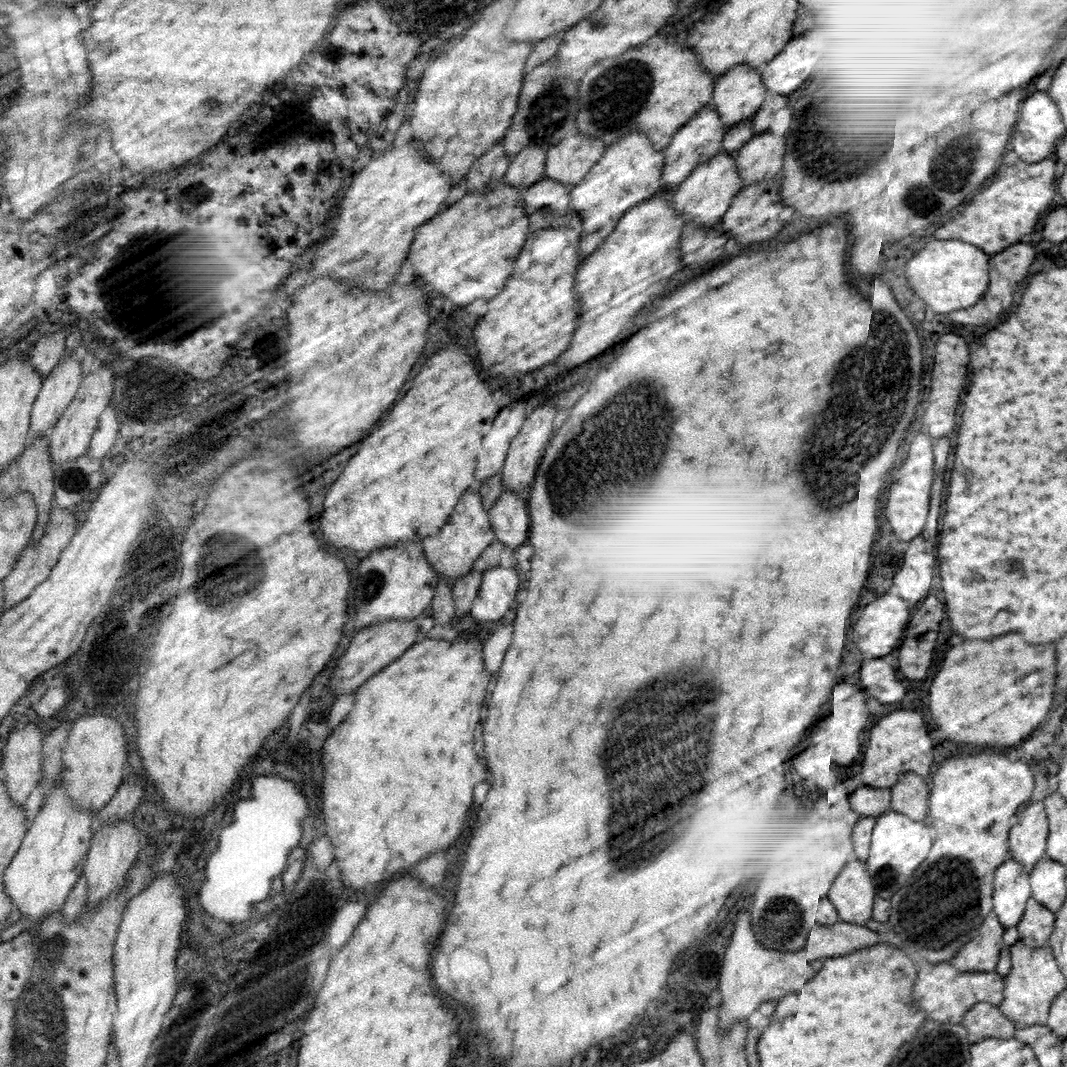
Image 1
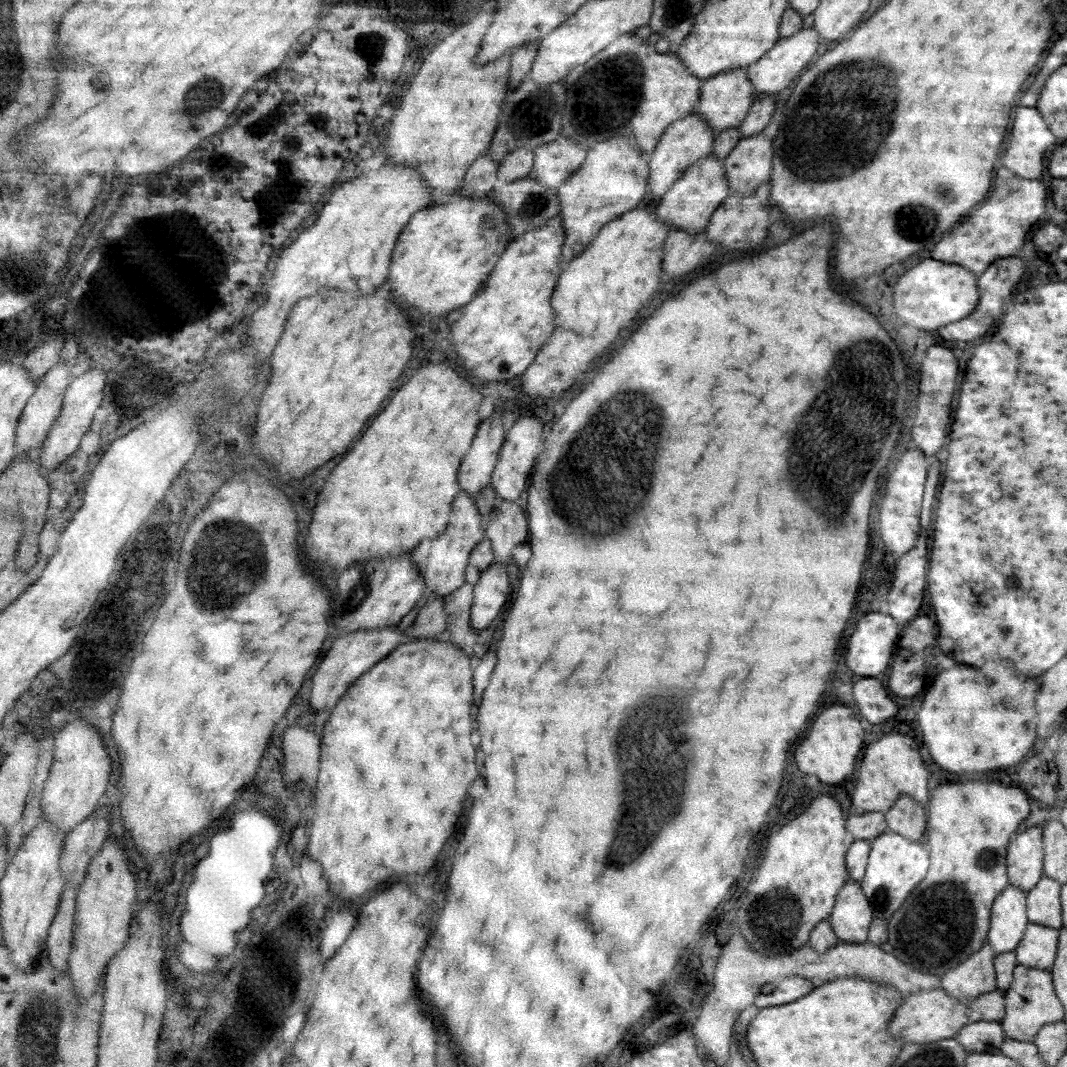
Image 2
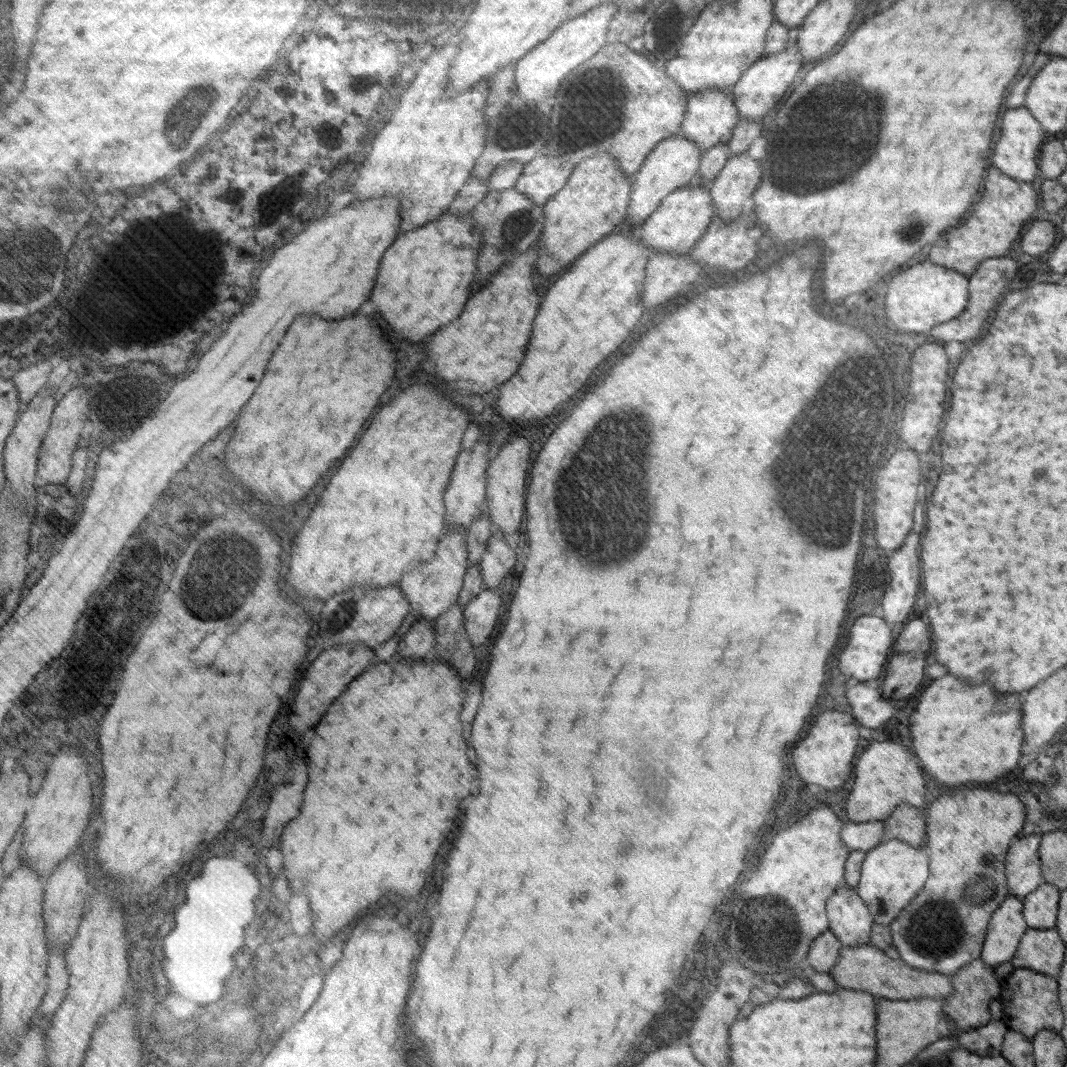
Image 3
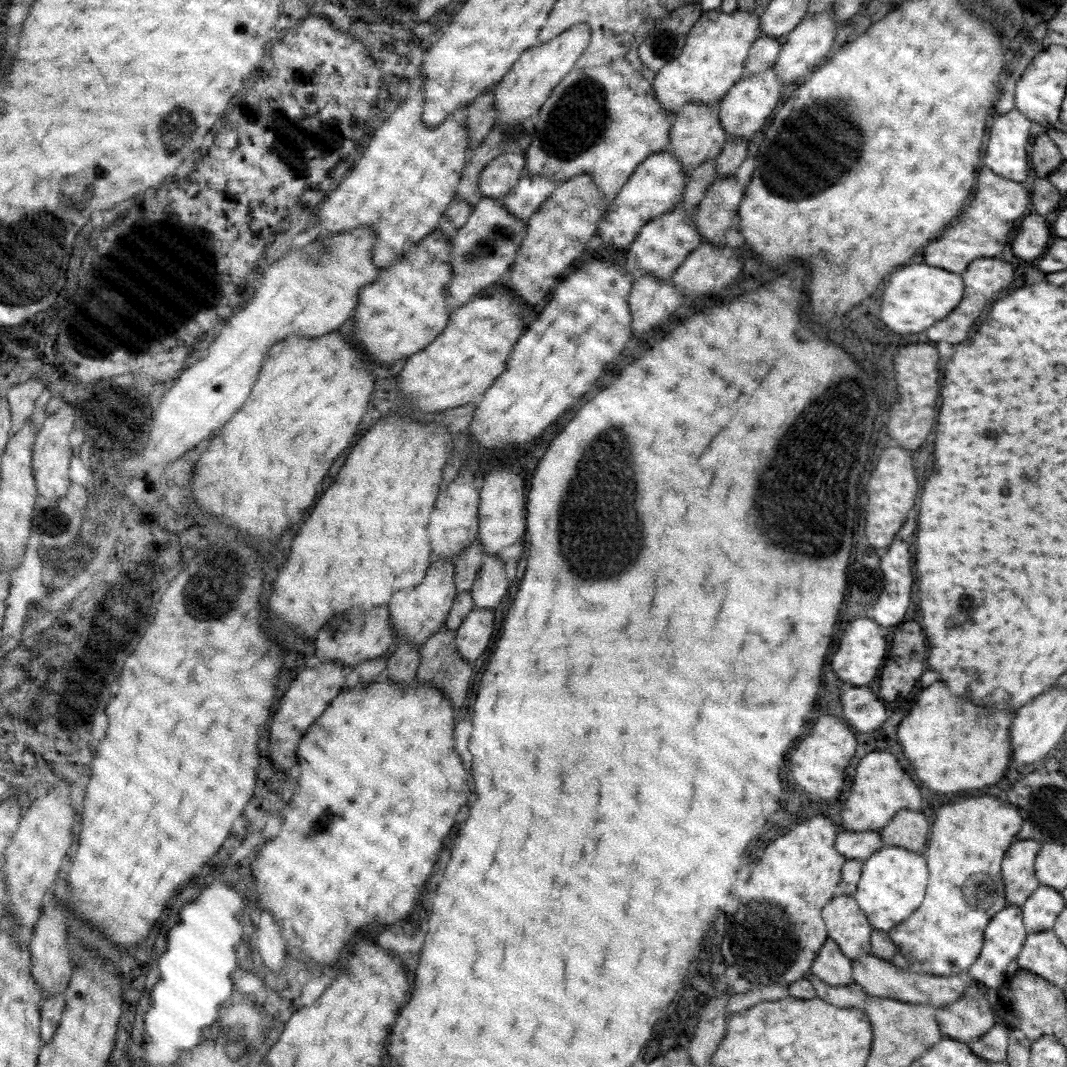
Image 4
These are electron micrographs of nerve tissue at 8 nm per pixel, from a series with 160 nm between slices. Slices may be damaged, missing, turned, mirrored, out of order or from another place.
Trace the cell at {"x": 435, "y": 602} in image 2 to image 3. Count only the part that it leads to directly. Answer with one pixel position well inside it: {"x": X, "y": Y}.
{"x": 417, "y": 642}

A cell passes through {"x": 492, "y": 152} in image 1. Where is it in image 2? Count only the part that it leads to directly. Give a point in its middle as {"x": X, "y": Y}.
{"x": 481, "y": 176}

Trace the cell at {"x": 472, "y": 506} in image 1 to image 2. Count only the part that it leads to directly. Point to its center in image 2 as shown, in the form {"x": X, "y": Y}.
{"x": 443, "y": 562}

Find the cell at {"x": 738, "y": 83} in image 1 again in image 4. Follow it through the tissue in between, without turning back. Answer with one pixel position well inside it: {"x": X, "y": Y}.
{"x": 696, "y": 134}

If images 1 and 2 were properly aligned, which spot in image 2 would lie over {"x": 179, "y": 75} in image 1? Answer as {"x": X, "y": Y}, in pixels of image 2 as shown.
{"x": 181, "y": 60}

